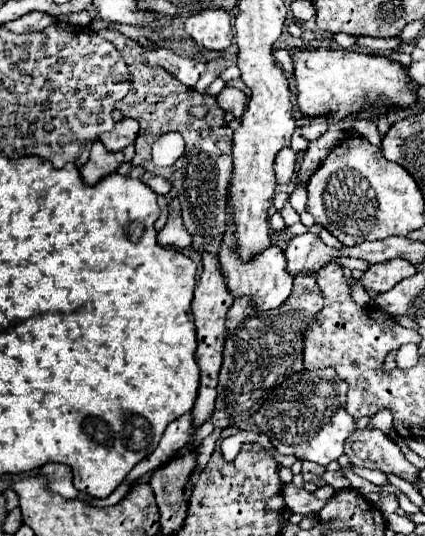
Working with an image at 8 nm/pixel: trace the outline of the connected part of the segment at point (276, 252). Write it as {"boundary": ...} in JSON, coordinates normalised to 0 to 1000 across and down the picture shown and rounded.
{"boundary":[[[536,382],[536,431],[527,435],[522,446],[522,465],[518,465],[518,502],[522,513],[532,521],[536,543],[546,554],[584,554],[593,562],[593,569],[612,580],[631,580],[645,573],[664,573],[678,558],[678,550],[687,547],[687,513],[678,513],[673,506],[673,483],[659,461],[635,457],[621,472],[602,476],[588,491],[565,491],[565,483],[555,479],[555,472],[541,465],[551,453],[551,438],[546,438],[546,386]]]}

